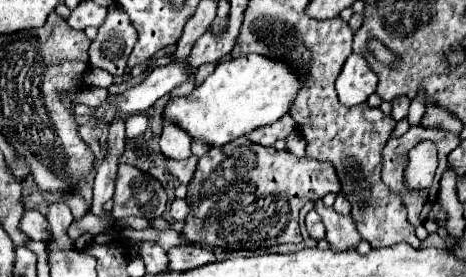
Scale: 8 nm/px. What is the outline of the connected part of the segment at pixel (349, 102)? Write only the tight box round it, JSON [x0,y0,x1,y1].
[335,53,377,107]

